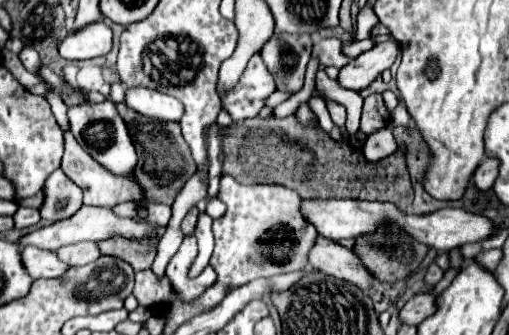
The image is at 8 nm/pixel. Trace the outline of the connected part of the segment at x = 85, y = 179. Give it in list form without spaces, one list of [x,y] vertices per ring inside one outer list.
[[[70,129],[64,131],[62,169],[64,169],[64,173],[84,191],[84,203],[86,203],[86,205],[114,207],[114,205],[118,205],[118,203],[122,203],[122,201],[144,199],[144,197],[142,197],[142,189],[138,189],[138,181],[134,181],[134,179],[130,179],[130,181],[118,181],[116,177],[110,177],[110,173],[106,173],[106,169],[102,169],[102,165],[98,165],[98,161],[94,161],[94,159],[82,149],[82,145],[74,139],[74,135],[72,135]]]

